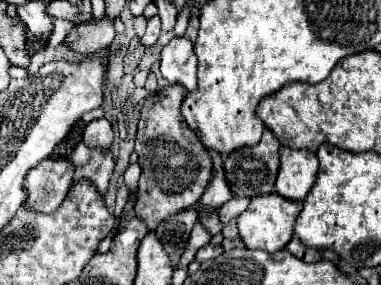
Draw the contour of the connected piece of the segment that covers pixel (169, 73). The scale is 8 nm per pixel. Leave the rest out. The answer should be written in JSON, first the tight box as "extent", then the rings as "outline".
{"extent":[161,37,197,91],"outline":[[[173,37],[161,51],[161,75],[167,83],[181,83],[187,91],[197,85],[197,57],[187,37]]]}

